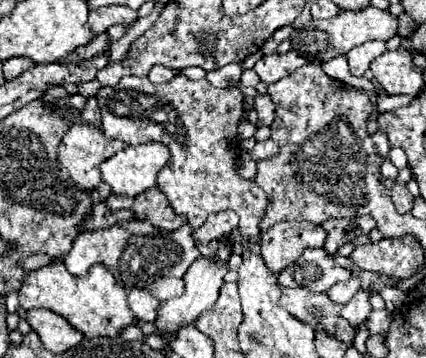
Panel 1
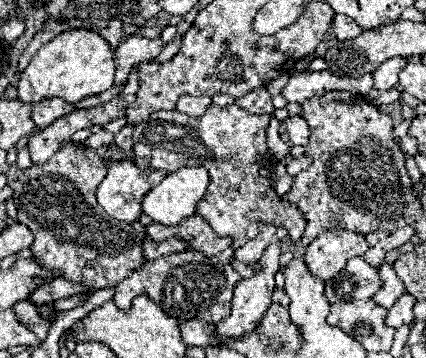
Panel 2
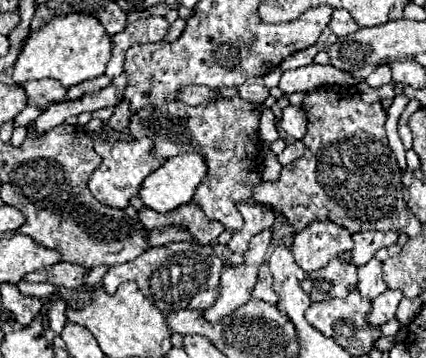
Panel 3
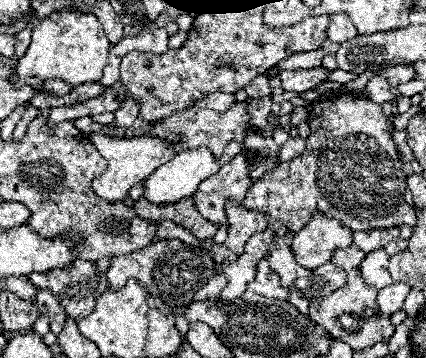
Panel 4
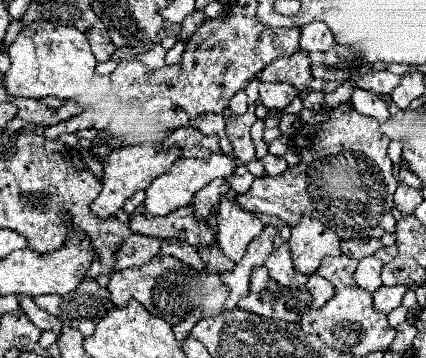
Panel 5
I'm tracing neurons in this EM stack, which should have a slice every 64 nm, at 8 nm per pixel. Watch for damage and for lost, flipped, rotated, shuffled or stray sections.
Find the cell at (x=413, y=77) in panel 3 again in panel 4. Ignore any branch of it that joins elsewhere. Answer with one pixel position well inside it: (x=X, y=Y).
(x=403, y=74)

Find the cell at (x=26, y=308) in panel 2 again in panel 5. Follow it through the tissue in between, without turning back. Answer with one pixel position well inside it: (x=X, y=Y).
(x=15, y=331)

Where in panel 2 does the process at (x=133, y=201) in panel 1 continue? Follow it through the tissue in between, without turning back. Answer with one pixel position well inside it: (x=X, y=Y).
(x=199, y=235)

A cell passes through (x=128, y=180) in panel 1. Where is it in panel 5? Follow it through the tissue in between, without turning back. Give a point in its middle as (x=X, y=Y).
(x=172, y=190)

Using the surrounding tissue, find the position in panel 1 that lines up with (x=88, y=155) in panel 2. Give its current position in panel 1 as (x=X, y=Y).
(x=55, y=111)

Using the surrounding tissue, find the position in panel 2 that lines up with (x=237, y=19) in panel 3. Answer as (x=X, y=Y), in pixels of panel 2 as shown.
(x=238, y=30)

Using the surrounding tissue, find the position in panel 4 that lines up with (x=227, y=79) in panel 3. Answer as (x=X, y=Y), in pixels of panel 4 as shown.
(x=228, y=82)

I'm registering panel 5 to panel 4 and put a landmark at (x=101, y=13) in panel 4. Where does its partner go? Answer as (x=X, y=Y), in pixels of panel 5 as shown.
(x=85, y=28)

